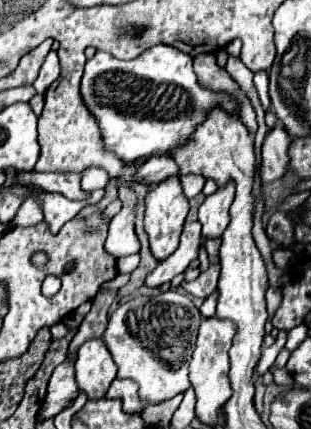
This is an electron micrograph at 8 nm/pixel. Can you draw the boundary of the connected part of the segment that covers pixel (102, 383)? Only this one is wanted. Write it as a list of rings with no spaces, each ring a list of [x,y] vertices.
[[[103,338],[87,340],[79,348],[75,368],[77,384],[87,394],[87,400],[103,398],[117,376],[115,362],[111,360],[111,352],[107,350]]]

